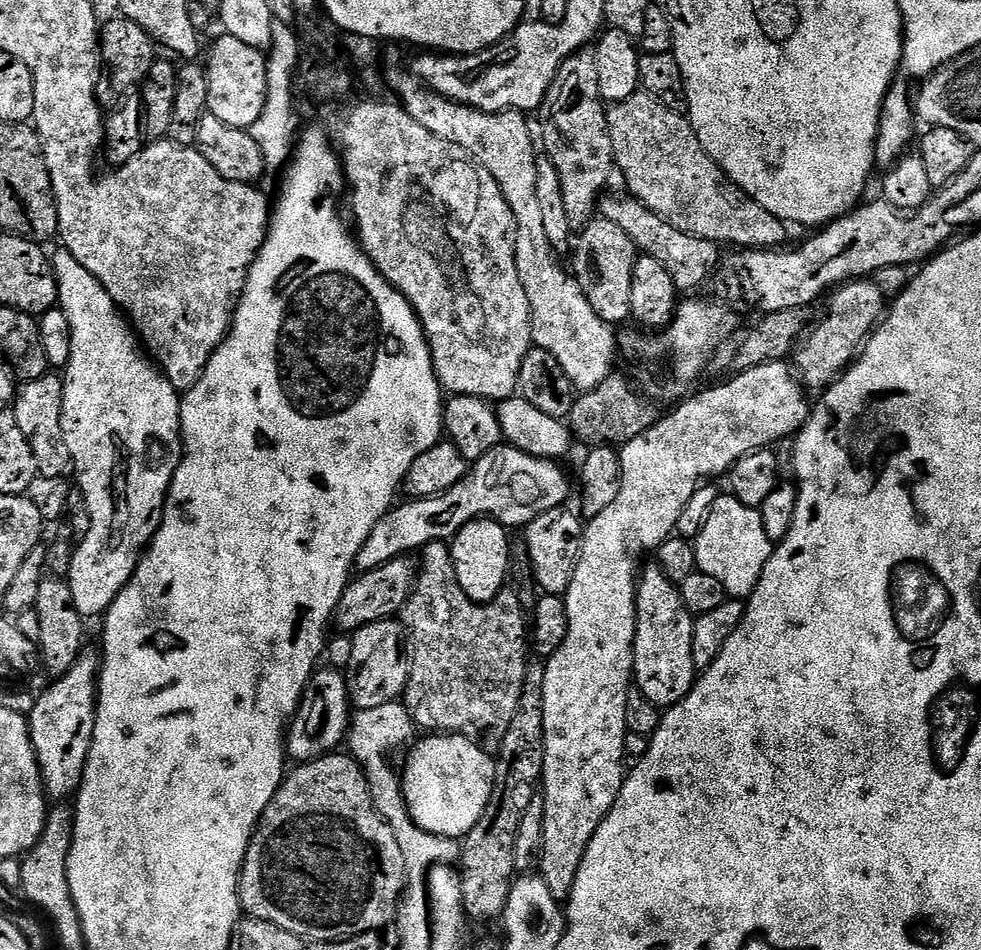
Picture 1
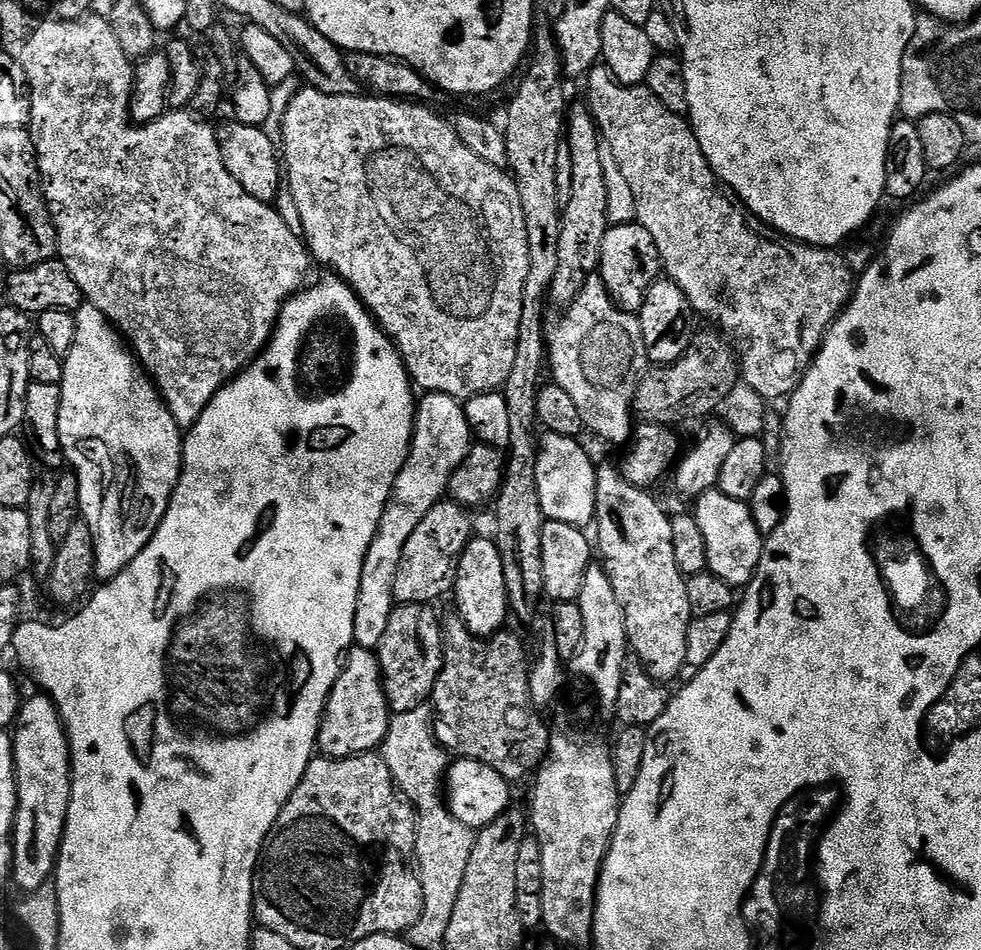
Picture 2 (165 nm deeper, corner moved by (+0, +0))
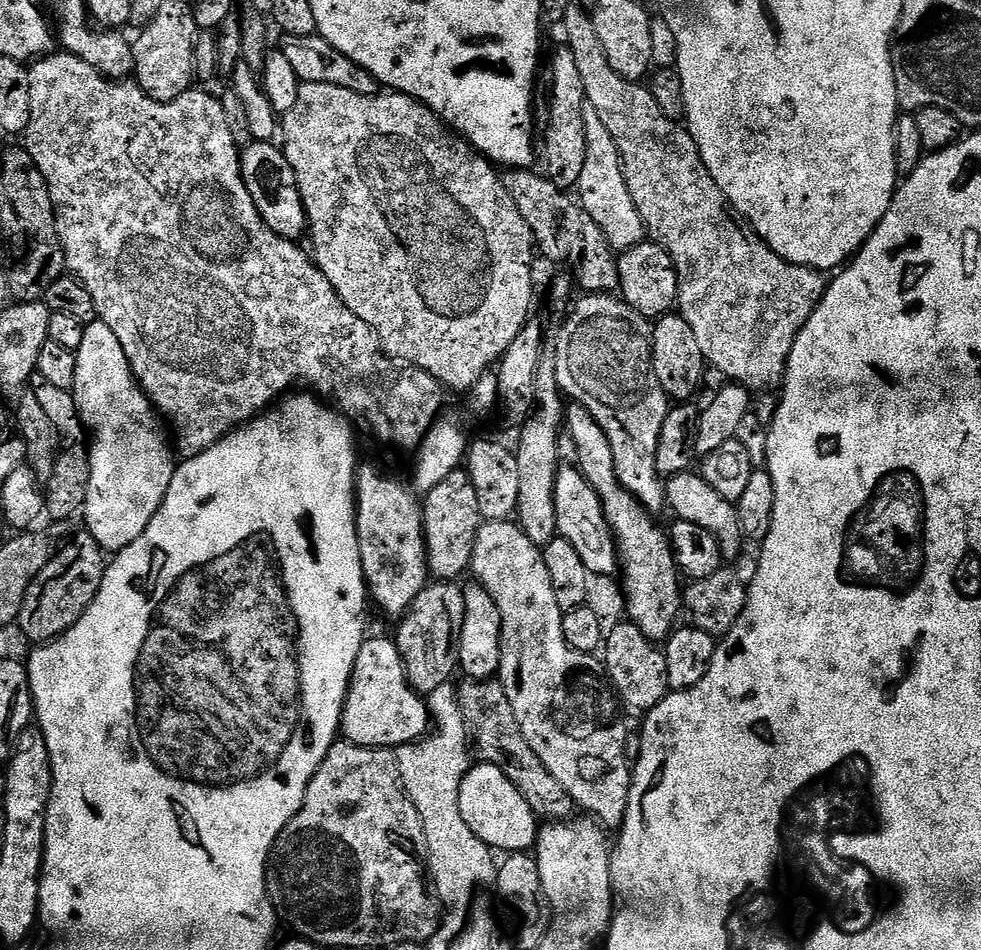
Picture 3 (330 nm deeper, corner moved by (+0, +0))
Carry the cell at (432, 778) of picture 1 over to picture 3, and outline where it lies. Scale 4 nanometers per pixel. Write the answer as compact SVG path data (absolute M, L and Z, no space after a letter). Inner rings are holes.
M476 762L469 767L462 778L462 786L458 794L458 806L462 810L462 818L466 818L466 826L478 834L483 844L501 853L528 852L535 845L538 831L538 818L530 810L526 798L498 770L498 766Z

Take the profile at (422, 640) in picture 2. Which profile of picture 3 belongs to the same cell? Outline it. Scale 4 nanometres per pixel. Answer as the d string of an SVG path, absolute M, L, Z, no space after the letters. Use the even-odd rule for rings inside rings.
M432 582L422 589L418 598L409 606L408 611L399 617L394 639L406 670L408 685L421 694L438 690L438 686L453 679L452 671L458 668L458 649L460 646L460 623L464 617L464 588L456 582Z

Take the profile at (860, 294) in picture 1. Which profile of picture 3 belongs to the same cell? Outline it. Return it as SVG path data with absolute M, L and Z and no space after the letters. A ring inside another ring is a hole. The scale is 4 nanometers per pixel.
M574 2L566 10L562 27L568 35L566 46L574 54L574 62L582 78L587 107L598 110L602 126L606 126L606 130L610 130L610 138L614 138L630 198L634 198L634 206L638 206L647 235L661 244L674 262L680 291L678 312L686 322L690 322L690 330L694 330L694 338L698 338L698 349L703 359L709 365L712 363L722 375L728 376L724 378L733 384L741 384L743 388L772 388L775 384L777 387L788 369L790 350L796 336L822 302L829 286L825 273L786 262L774 254L772 247L751 227L741 223L714 178L710 178L710 170L706 170L687 127L662 114L658 102L654 102L651 87L635 80L624 80L622 74L610 66L606 50L602 50L598 30L594 30L589 9L579 8L579 3Z

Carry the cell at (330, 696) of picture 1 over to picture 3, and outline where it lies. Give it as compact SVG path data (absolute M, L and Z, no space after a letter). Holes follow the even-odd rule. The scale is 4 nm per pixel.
M365 639L354 662L348 697L340 715L343 739L367 748L391 748L414 744L429 731L430 717L425 697L415 692L406 678L404 663L395 639Z

